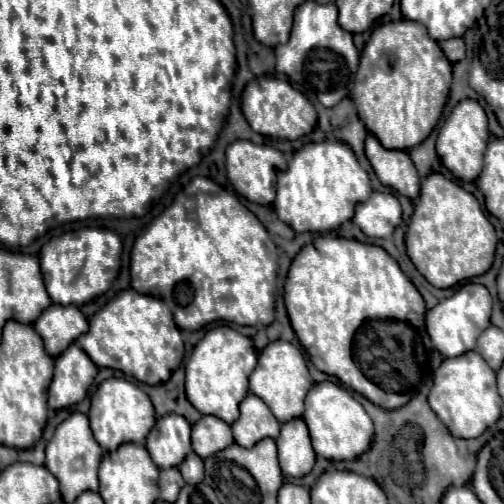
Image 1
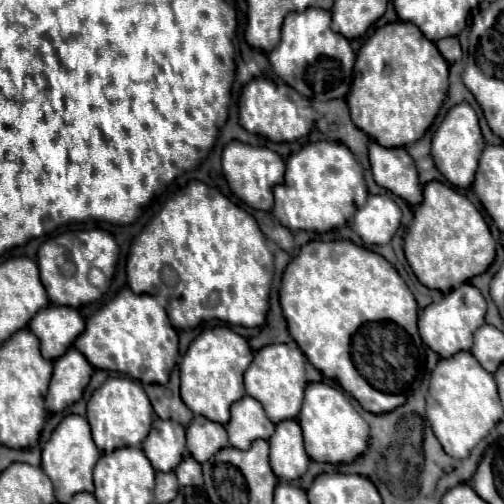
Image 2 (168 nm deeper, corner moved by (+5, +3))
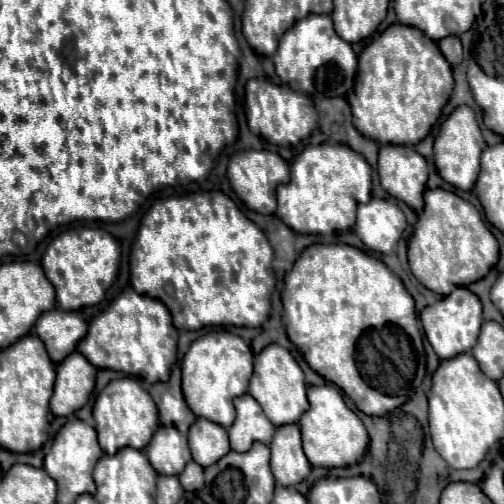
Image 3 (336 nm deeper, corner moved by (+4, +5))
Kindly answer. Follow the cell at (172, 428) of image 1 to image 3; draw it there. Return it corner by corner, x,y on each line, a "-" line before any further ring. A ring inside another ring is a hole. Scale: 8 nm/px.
160,425
146,447
150,465
162,475
178,475
192,459
186,437
176,427

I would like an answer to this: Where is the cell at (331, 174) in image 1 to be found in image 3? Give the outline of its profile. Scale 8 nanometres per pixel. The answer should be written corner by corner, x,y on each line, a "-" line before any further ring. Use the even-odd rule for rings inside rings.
348,145
306,147
290,163
290,181
278,189
276,215
296,233
346,231
356,221
356,205
370,201
370,165

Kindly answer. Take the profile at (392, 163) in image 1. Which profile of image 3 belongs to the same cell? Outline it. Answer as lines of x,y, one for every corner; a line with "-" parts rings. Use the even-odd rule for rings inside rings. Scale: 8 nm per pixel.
380,145
378,175
382,189
404,201
416,213
424,207
426,191
426,159
406,145

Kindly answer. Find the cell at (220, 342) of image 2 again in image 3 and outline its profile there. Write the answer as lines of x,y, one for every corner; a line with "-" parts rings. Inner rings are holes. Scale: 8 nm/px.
214,331
196,339
182,359
182,393
196,417
230,427
234,421
234,397
248,389
252,377
252,351
244,339
230,331

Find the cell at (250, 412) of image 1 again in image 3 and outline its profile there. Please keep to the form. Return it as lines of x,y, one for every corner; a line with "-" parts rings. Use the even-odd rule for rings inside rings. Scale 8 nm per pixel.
242,395
234,401
236,407
236,421
228,429
230,435
230,447
234,451
248,451
254,441
260,441
264,445
270,445
274,425
264,417
264,411
260,409
258,401
252,395

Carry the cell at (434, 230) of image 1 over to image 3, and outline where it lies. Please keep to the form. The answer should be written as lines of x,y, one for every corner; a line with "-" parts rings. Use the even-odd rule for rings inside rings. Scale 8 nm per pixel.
428,189
424,197
426,197
426,205
424,205
422,213
418,215
414,235
408,241
408,263
410,263
410,271
414,273
414,277
424,287
428,287
430,291
434,291
438,295
448,295
458,285
466,287
466,285
482,279
490,271
490,267
496,265
498,241
490,233
486,223
482,221
480,211
474,205
470,205
468,201
464,201
462,197
458,197
456,193
446,191
446,189

